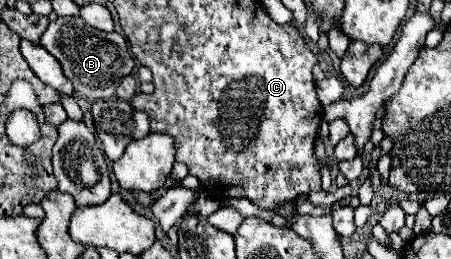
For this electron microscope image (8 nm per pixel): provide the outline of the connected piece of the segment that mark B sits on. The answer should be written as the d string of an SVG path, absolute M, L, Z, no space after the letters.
M58 17L52 21L40 37L40 45L58 59L64 75L72 81L74 91L90 99L112 99L120 79L130 75L134 69L134 57L128 53L124 35L116 31L98 31L86 25L80 17Z

